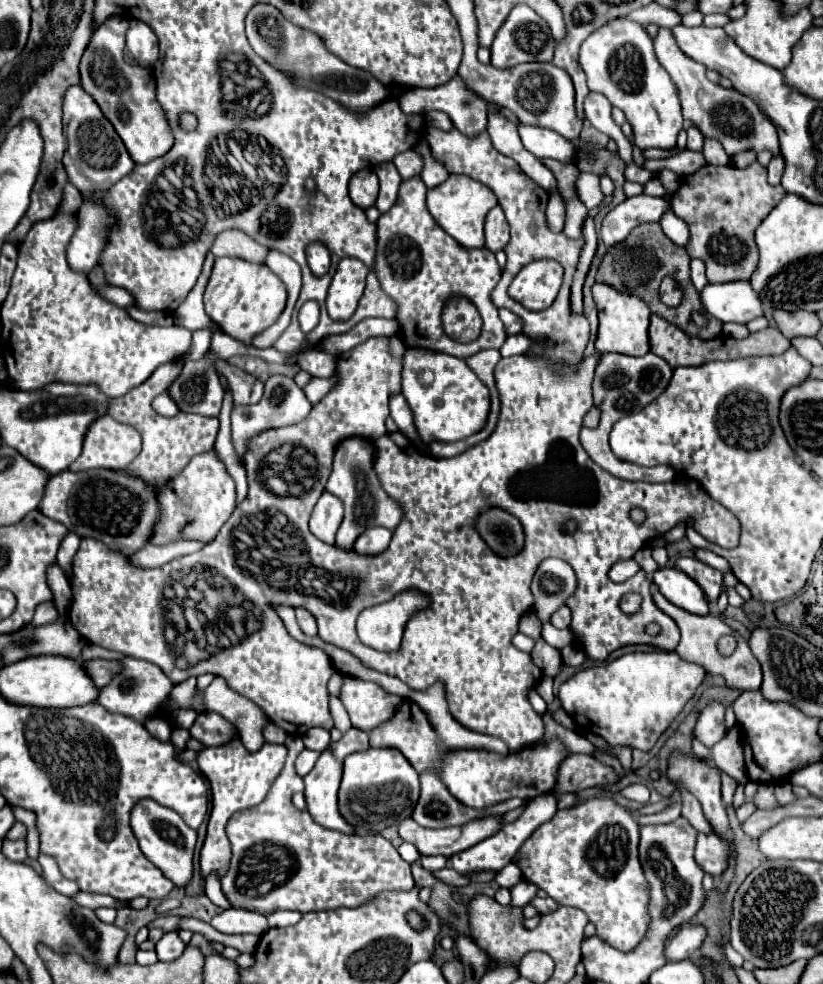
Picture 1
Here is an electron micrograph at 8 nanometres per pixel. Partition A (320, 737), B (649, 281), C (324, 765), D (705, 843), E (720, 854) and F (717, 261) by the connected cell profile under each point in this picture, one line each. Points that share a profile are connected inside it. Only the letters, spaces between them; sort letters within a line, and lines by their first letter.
A
B
C
D E
F

